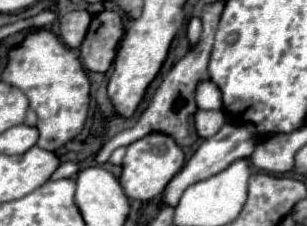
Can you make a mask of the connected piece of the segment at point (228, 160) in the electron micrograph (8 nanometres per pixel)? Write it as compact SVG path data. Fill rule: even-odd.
M224 124L214 136L206 138L206 140L198 146L198 150L194 152L194 156L192 156L192 158L184 164L184 168L170 180L170 184L166 186L166 190L164 190L164 194L162 194L162 200L158 202L158 208L160 208L160 210L166 208L166 206L176 208L178 202L180 202L180 196L184 194L184 190L186 190L188 186L192 186L192 184L196 184L196 182L200 182L200 180L206 180L206 178L210 178L210 176L222 172L222 170L228 168L234 160L248 158L248 156L252 154L252 150L254 150L260 142L262 142L262 140L258 138L258 134L256 134L256 130L254 130L252 126L248 126L248 124L242 124L242 126L238 126L238 124Z

